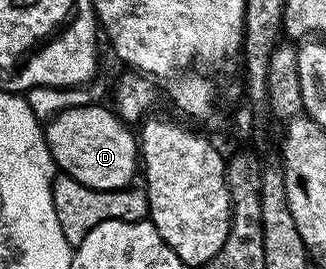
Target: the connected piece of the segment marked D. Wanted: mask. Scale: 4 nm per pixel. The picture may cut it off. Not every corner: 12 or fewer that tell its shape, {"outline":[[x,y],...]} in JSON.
{"outline":[[95,102],[56,114],[59,173],[120,190],[140,172],[131,125]]}

